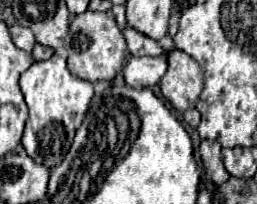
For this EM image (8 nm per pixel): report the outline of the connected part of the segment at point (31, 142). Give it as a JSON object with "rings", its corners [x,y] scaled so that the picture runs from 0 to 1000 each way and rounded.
{"rings":[[[218,250],[202,270],[202,289],[140,299],[117,319],[117,338],[101,338],[78,368],[78,436],[93,456],[93,485],[101,485],[101,515],[117,544],[117,574],[109,574],[101,632],[93,632],[93,672],[86,672],[86,711],[140,799],[202,828],[202,819],[233,809],[249,789],[257,750],[272,740],[288,652],[319,613],[319,593],[342,554],[350,485],[366,466],[366,426],[350,397],[327,397],[327,387],[280,368],[257,328],[249,260]]]}

